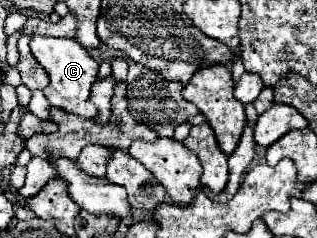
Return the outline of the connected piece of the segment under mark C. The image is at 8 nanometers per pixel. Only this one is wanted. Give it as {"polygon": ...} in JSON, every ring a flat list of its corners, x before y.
{"polygon":[[31,35,31,53,51,79,51,83,43,89,43,95,47,97,51,107,63,109,71,115,79,115,83,119,93,119,99,115,99,109,89,101,89,91,97,79,99,63,75,39]]}

